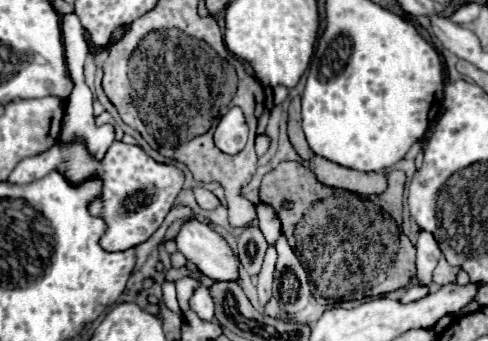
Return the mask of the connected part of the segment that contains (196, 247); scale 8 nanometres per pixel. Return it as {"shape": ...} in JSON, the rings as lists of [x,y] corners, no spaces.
{"shape":[[[192,220],[176,236],[178,250],[214,282],[238,282],[240,260],[224,236]]]}

